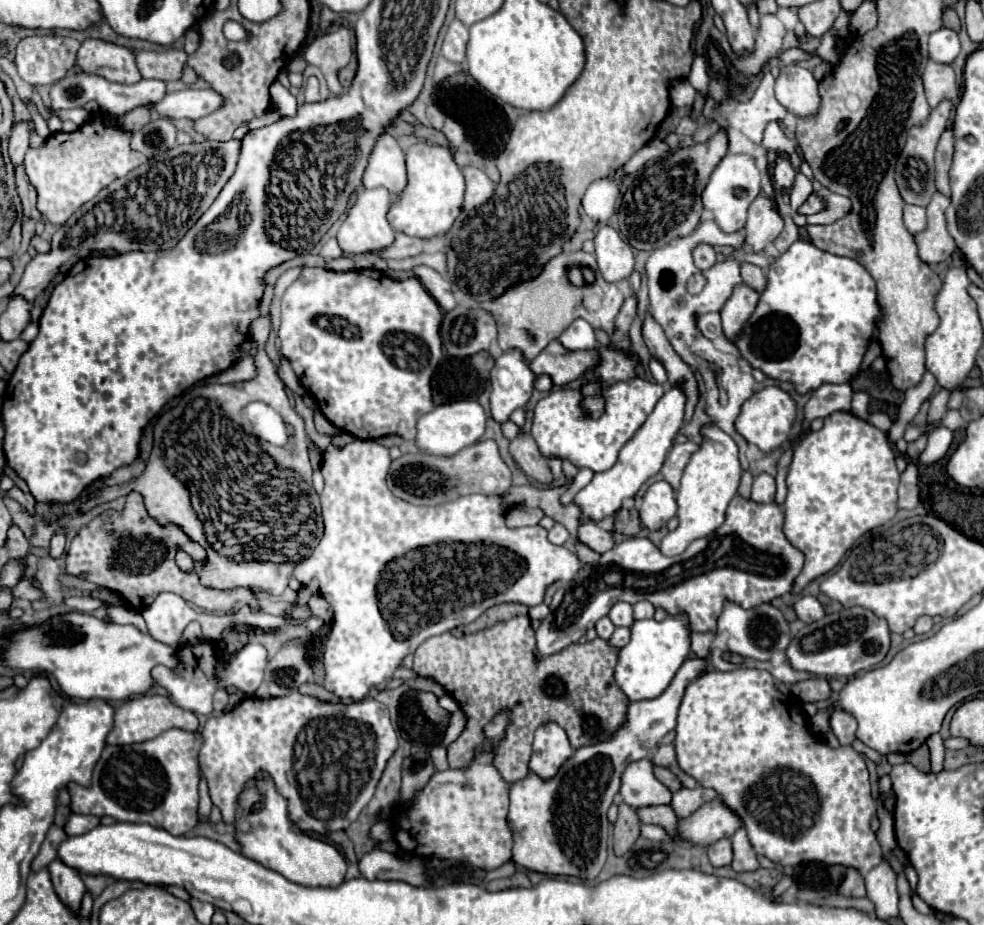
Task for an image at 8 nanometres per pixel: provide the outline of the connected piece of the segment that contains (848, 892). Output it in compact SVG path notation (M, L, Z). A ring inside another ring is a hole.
M848 869L844 883L836 889L836 893L846 895L846 897L866 897L866 887L864 887L864 879L860 877L860 873L856 869Z

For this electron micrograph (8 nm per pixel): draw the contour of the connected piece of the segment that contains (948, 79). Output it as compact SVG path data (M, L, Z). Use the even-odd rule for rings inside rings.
M932 59L924 69L922 81L924 81L924 91L930 107L936 107L942 99L956 99L960 93L960 89L956 87L954 69L950 65L942 65Z

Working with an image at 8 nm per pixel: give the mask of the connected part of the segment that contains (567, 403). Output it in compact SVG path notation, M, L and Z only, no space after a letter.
M632 377L628 381L616 381L612 385L602 387L604 411L600 417L592 417L582 407L584 397L580 389L556 389L538 401L534 409L532 437L538 443L542 457L566 459L578 469L586 467L592 469L594 473L600 473L616 463L622 445L634 437L634 433L654 411L662 395L664 395L662 385L650 383L640 377Z

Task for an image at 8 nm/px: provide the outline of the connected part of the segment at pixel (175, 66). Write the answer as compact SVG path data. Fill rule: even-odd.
M174 47L164 51L140 51L138 67L144 77L168 77L168 81L174 81L180 79L186 59L188 55Z

